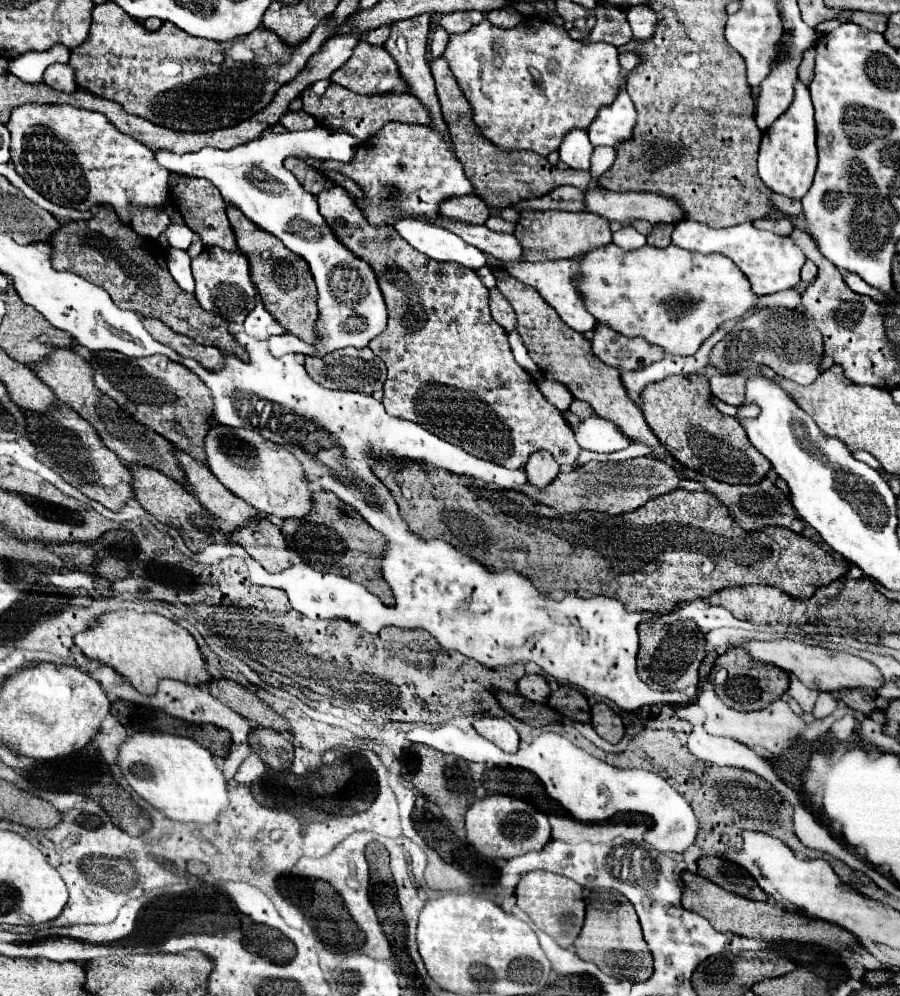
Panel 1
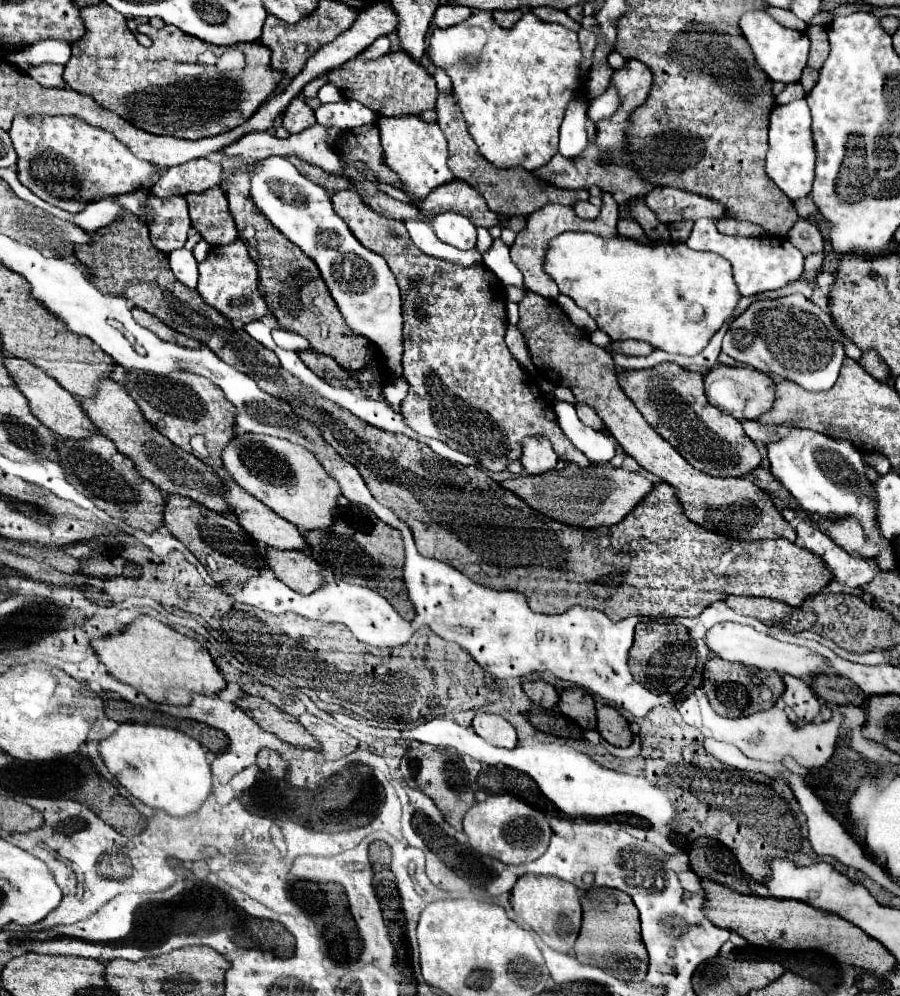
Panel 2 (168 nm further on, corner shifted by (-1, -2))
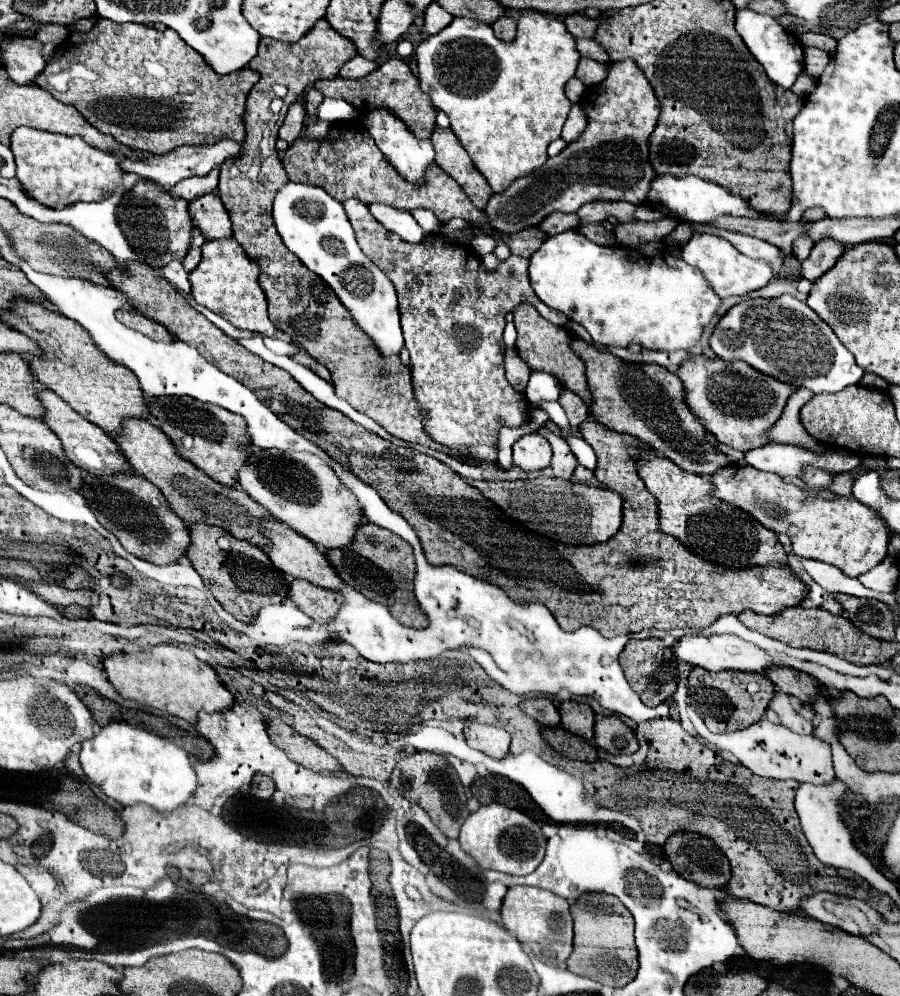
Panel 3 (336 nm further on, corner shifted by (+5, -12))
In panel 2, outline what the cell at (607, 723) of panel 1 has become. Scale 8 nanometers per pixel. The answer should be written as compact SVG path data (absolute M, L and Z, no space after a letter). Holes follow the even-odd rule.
M603 706L597 710L597 730L613 746L625 748L633 742L629 722L611 706Z

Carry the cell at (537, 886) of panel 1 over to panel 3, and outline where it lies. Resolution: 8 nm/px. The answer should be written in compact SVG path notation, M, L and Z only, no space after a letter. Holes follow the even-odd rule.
M513 886L507 890L501 916L505 922L505 928L523 942L531 952L537 952L535 956L553 966L565 966L565 960L571 954L573 948L573 920L569 914L569 904L565 898L537 888L537 886ZM549 952L549 954L543 954Z

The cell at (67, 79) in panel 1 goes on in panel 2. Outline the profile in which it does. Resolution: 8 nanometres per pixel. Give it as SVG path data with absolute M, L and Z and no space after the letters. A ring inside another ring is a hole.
M39 64L39 66L31 66L27 70L27 74L37 80L43 86L51 86L51 88L63 88L63 66L61 64Z

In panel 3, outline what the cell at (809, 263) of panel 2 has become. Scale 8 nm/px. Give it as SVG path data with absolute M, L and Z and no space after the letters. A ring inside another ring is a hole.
M829 238L817 242L813 246L809 258L801 262L801 276L807 280L821 278L827 270L833 268L833 264L841 258L843 252L845 252L845 246L841 246Z

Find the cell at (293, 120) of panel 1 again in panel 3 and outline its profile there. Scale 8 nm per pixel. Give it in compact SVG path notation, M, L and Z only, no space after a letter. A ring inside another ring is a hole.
M291 104L283 120L283 126L279 128L279 138L293 144L301 136L303 128L305 128L305 110L301 104Z

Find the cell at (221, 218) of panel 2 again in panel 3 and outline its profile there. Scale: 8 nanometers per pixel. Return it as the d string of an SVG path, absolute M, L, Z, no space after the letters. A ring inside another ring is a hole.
M205 194L191 200L189 214L205 240L221 240L231 236L231 220L217 194Z

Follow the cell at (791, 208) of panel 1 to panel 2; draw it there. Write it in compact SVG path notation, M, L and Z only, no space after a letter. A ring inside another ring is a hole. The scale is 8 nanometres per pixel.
M809 196L797 200L797 202L795 202L795 208L797 208L797 214L799 214L801 218L807 218L807 216L811 216L811 214L817 212L817 206L815 206L815 202L813 202Z

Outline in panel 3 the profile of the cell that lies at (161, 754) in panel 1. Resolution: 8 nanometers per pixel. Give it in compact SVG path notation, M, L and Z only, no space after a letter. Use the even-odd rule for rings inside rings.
M127 722L103 726L97 736L83 742L79 758L89 780L123 806L147 804L159 814L171 814L189 802L197 786L195 768L181 746Z

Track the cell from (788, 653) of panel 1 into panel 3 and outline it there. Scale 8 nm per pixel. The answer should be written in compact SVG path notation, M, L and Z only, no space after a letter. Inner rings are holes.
M713 634L713 636L683 636L675 646L675 656L683 662L689 662L693 666L701 666L709 672L721 672L721 670L739 670L739 672L757 672L765 674L769 668L777 666L773 658L759 648L757 644L751 644L735 634Z

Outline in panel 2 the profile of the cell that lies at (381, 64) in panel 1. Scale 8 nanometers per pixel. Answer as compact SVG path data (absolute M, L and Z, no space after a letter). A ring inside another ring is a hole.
M403 50L389 52L377 60L353 58L345 62L341 68L327 72L331 84L335 84L345 98L357 100L363 106L371 108L379 116L403 116L403 114L421 114L425 110L433 110L437 102L437 86L435 78L419 64L413 62L411 56Z

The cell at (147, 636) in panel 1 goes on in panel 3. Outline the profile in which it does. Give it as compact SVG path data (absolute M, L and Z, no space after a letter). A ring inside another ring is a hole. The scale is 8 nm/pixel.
M155 644L141 652L113 654L103 660L109 682L123 698L139 704L163 710L171 716L183 718L191 724L197 720L197 712L221 712L233 706L233 694L219 682L215 670L201 662L187 648L175 644Z

